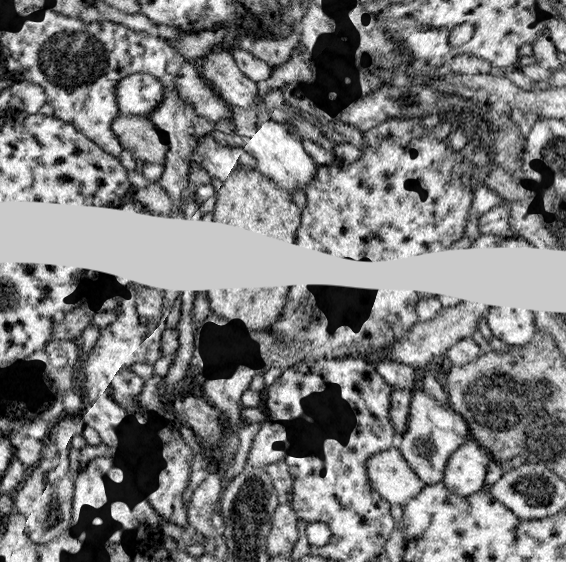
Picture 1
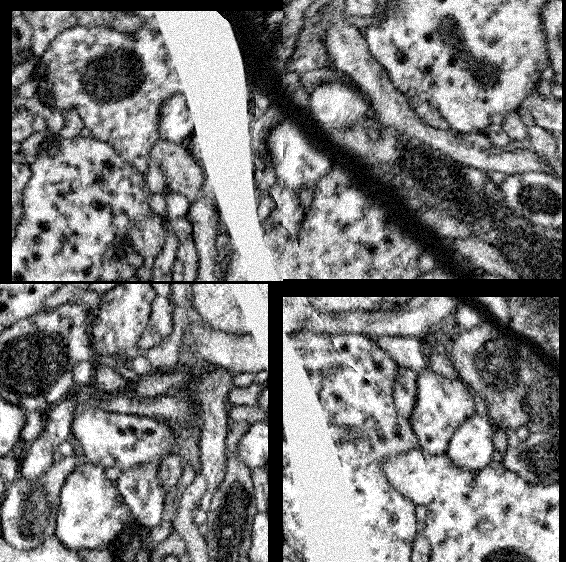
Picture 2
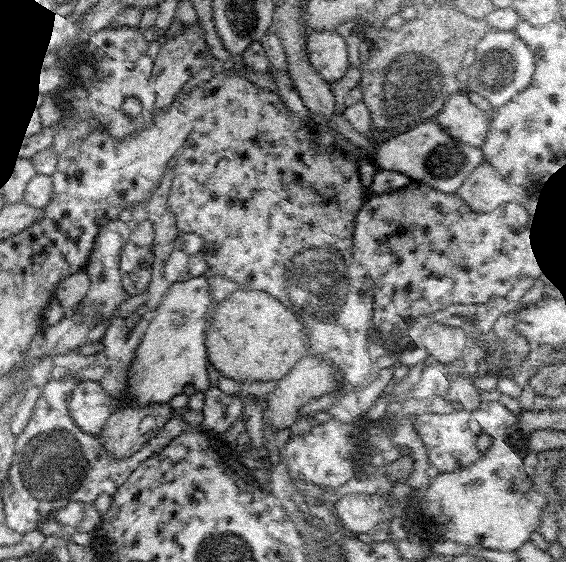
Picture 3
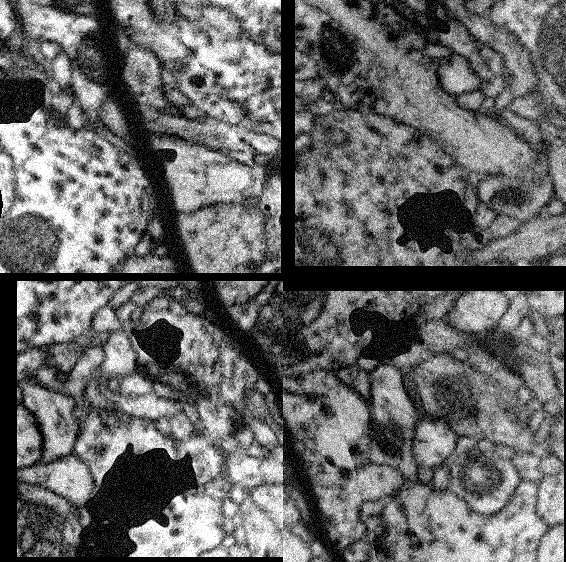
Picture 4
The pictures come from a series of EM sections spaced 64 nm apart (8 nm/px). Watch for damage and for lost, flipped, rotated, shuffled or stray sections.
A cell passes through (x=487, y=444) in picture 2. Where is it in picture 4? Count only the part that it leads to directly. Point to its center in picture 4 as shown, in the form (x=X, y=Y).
(x=434, y=441)

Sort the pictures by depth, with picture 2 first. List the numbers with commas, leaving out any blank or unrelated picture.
2, 1, 3, 4

